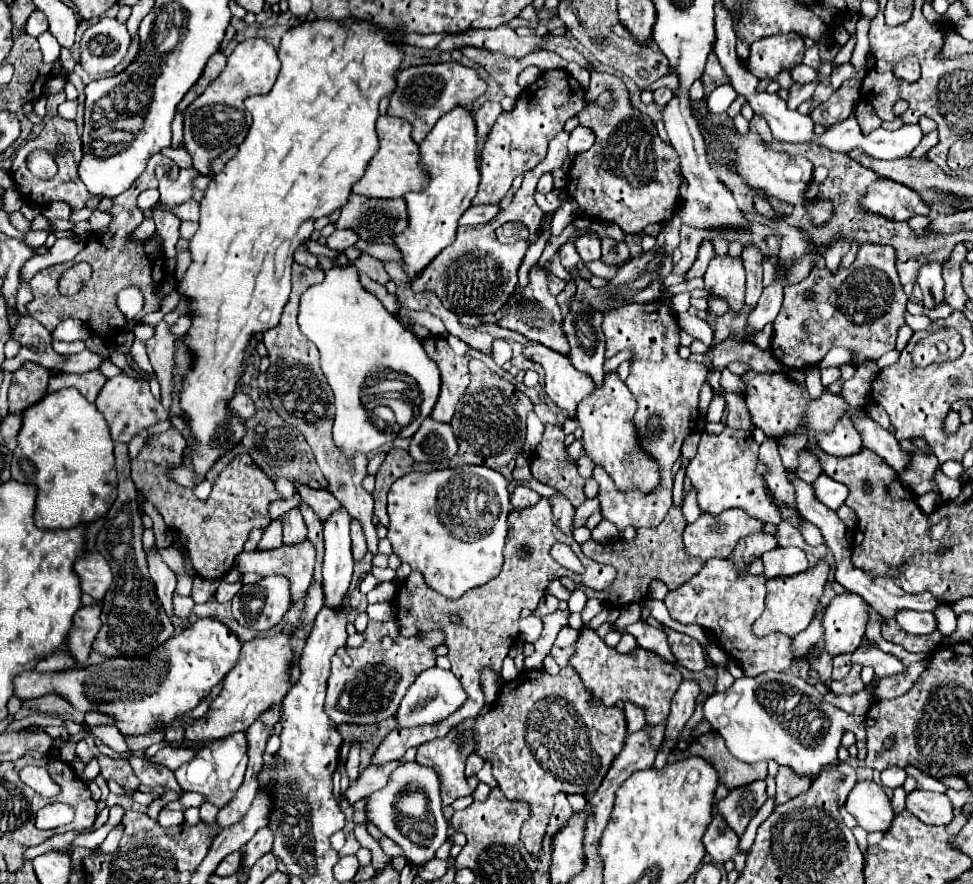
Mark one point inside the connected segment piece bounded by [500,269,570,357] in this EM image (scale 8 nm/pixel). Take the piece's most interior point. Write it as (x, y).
(537, 316)

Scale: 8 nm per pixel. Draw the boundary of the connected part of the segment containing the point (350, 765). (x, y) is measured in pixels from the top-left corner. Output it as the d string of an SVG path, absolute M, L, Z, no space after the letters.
M354 741L354 743L348 743L350 745L350 751L348 751L348 759L346 759L346 771L348 771L348 777L350 781L354 781L354 777L358 777L360 773L360 745Z

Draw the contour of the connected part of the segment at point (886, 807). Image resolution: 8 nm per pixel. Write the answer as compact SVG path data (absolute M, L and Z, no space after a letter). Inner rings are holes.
M858 781L854 785L846 801L846 811L854 815L858 825L868 833L886 833L894 819L890 799L886 797L882 785L874 781Z

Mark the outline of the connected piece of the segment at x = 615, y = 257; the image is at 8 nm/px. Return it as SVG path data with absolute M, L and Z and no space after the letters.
M608 237L604 239L604 243L602 243L602 261L606 265L620 265L628 257L630 257L630 253L628 253L626 243L618 243L618 241L612 241Z

